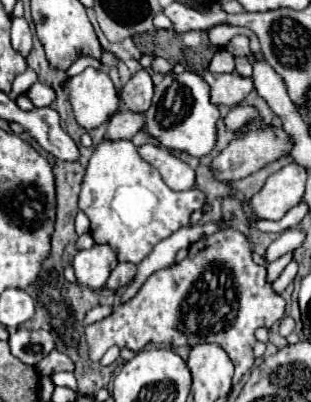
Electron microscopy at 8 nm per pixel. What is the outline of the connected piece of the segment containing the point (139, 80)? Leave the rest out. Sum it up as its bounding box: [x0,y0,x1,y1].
[121,69,153,113]

